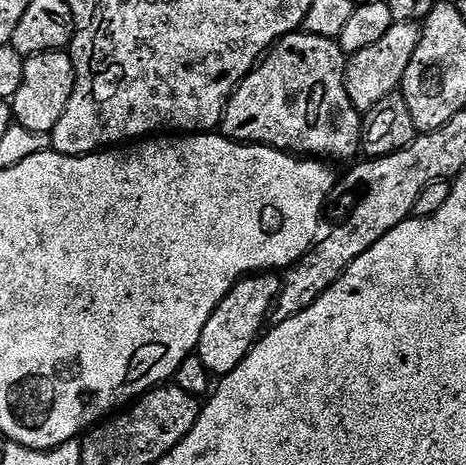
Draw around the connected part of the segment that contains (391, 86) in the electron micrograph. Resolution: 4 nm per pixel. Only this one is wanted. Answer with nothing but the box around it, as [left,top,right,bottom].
[347,21,422,114]

